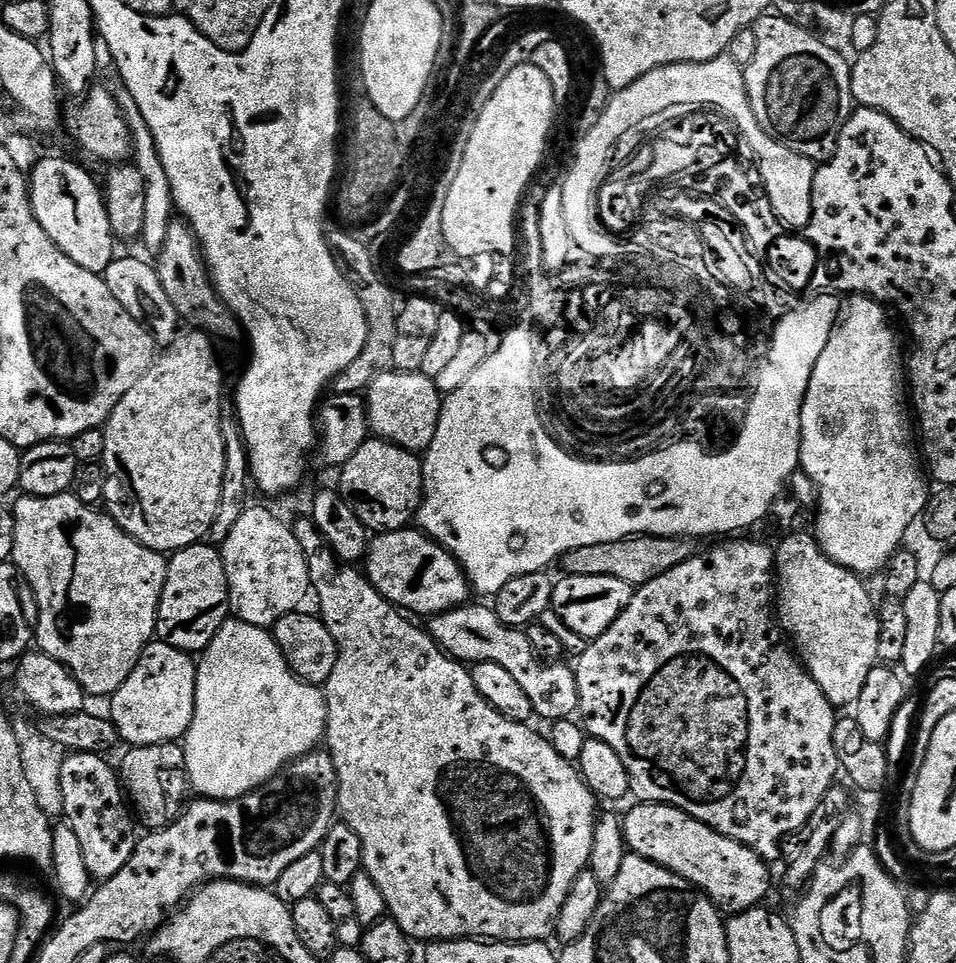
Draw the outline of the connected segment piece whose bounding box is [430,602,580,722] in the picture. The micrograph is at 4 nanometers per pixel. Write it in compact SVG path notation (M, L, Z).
M469 602L463 608L452 608L441 616L431 617L430 624L432 639L449 656L465 665L494 662L498 666L506 666L506 670L514 674L514 679L530 697L530 706L537 717L555 722L577 715L580 699L575 671L569 665L567 668L564 662L545 662L538 658L525 633L521 629L504 625L491 607L483 608L480 604Z

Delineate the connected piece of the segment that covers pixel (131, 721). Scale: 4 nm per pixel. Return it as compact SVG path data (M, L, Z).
M153 642L145 648L130 678L126 678L111 696L111 721L120 731L120 739L125 745L144 747L180 742L189 735L196 709L197 667L197 661L189 653L169 644Z

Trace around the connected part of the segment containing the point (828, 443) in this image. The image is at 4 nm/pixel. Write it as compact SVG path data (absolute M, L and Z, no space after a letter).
M852 294L843 301L842 315L832 329L832 337L826 342L818 362L813 368L811 379L808 380L808 389L804 395L802 408L802 442L800 443L800 468L816 484L816 528L814 535L817 543L825 554L846 570L856 573L861 578L871 578L877 573L883 573L889 567L892 556L903 545L903 535L914 518L925 515L930 497L929 477L922 467L922 456L918 451L918 436L914 431L914 416L910 411L910 396L906 391L906 356L900 353L900 340L888 321L889 309L873 296Z

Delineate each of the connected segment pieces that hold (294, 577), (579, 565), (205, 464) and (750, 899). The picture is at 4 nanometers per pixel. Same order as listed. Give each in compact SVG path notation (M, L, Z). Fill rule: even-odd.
M254 504L249 505L220 549L223 554L223 566L226 567L227 584L230 586L229 611L235 619L248 625L269 629L278 619L303 607L302 602L312 590L305 551L302 550L293 527L280 521L275 511Z
M634 536L595 546L575 548L560 559L565 575L613 576L637 588L688 561L700 550L695 537Z
M184 330L177 338L176 344L168 348L168 353L161 355L153 363L152 369L144 375L142 382L118 402L118 406L110 414L107 424L103 425L106 434L106 450L104 451L103 465L104 471L108 473L113 481L124 480L124 488L132 492L132 500L120 500L116 504L116 509L111 509L110 515L124 531L129 532L135 540L142 546L161 554L171 554L182 550L191 544L201 543L209 535L211 524L215 515L218 514L218 506L222 499L223 476L226 474L226 428L224 428L224 368L220 365L220 352L217 341L208 333L199 330Z
M636 802L633 805L628 816L626 812L623 817L624 841L628 843L629 853L686 878L686 882L700 889L725 913L735 914L759 908L767 901L764 899L772 888L772 876L768 873L770 864L753 848L723 836L681 808L647 802Z

